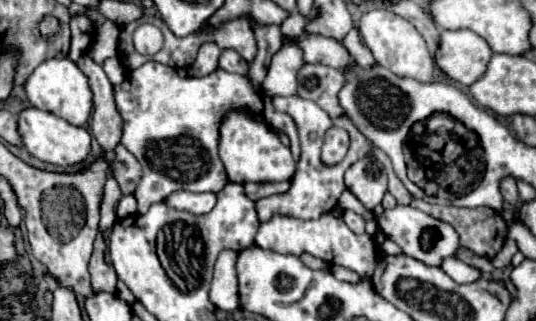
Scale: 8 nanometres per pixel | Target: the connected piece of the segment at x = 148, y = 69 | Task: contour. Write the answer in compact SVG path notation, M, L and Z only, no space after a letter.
M146 62L132 70L122 84L114 86L116 108L124 120L122 146L136 156L142 166L142 180L134 192L138 214L152 204L164 202L172 192L220 192L228 182L222 160L218 158L218 126L230 108L248 108L250 118L260 120L288 134L294 160L300 158L298 128L290 116L272 108L270 96L254 92L246 76L230 74L222 68L204 78L180 78L174 68Z

